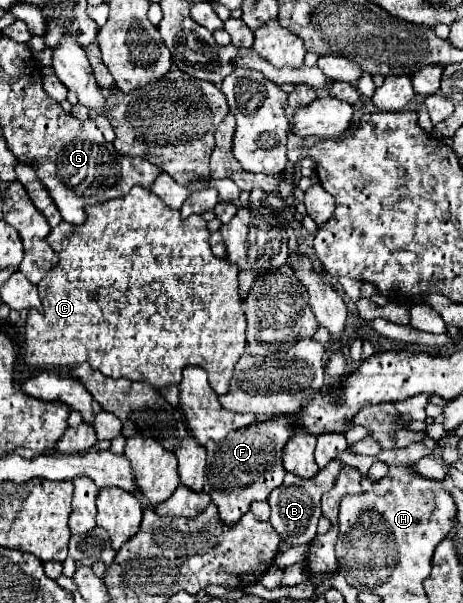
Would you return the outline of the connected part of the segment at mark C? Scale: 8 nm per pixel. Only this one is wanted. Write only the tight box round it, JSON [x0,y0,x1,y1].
[25,187,245,395]

